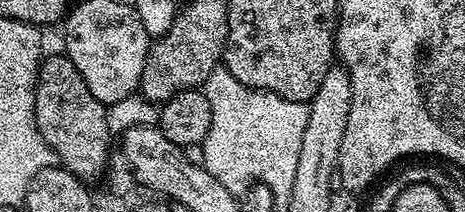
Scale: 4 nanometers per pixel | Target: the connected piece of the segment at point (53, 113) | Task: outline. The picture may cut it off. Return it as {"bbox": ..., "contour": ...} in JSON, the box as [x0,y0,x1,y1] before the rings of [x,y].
{"bbox":[34,56,112,183],"contour":[[[47,56],[43,60],[42,66],[38,68],[38,87],[34,94],[38,130],[44,143],[48,143],[53,151],[57,164],[87,183],[93,182],[93,177],[100,176],[102,172],[105,174],[111,164],[112,140],[106,118],[107,106],[101,105],[96,95],[88,91],[88,83],[80,79],[80,71],[76,71],[69,57]]]}

